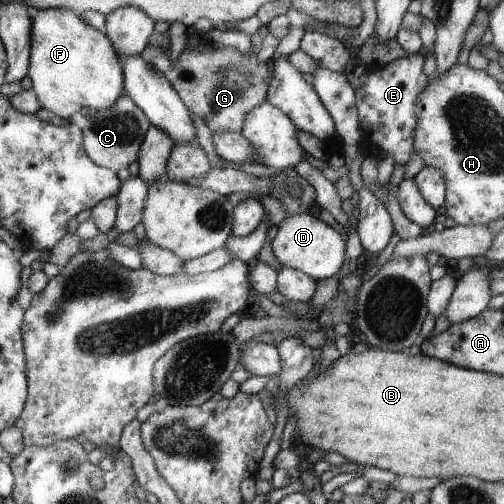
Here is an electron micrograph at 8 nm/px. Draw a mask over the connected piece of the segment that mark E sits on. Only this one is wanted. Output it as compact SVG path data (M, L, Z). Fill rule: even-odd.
M408 53L408 56L393 60L383 66L369 66L368 78L362 88L355 90L356 108L358 108L360 145L364 146L366 157L376 154L388 154L400 166L414 154L414 132L419 121L417 101L427 88L428 76L424 74L425 58L420 53Z

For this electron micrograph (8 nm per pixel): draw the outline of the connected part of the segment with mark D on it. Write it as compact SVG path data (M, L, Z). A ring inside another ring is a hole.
M310 213L286 216L275 228L270 242L273 254L282 267L305 272L316 281L338 276L344 262L349 260L348 254L346 254L346 240L334 228L316 220L314 216L310 216Z

